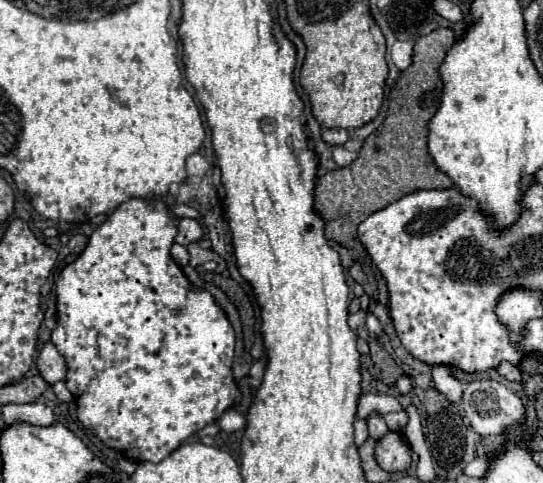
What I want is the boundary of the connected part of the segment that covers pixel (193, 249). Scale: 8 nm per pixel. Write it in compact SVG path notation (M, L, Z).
M190 244L190 246L188 246L188 252L190 252L190 264L192 264L194 268L198 268L198 266L202 266L204 262L210 262L210 260L220 262L220 258L216 258L212 250L202 250L200 244Z

